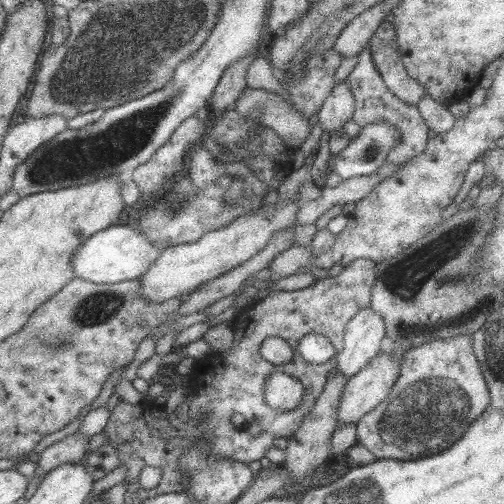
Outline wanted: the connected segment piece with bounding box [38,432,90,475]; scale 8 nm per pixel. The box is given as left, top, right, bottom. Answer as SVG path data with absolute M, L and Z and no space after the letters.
M78 432L49 446L40 454L38 465L48 475L60 466L82 462L88 455L89 441Z

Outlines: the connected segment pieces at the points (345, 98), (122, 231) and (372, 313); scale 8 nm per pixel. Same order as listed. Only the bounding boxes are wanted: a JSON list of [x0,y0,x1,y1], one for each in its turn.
[[317,80,355,134],[75,224,162,284],[336,306,386,379]]

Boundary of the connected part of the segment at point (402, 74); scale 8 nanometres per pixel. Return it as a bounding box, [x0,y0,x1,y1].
[366,20,428,105]

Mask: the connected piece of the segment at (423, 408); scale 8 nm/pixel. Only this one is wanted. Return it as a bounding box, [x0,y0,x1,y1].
[356,334,490,461]

